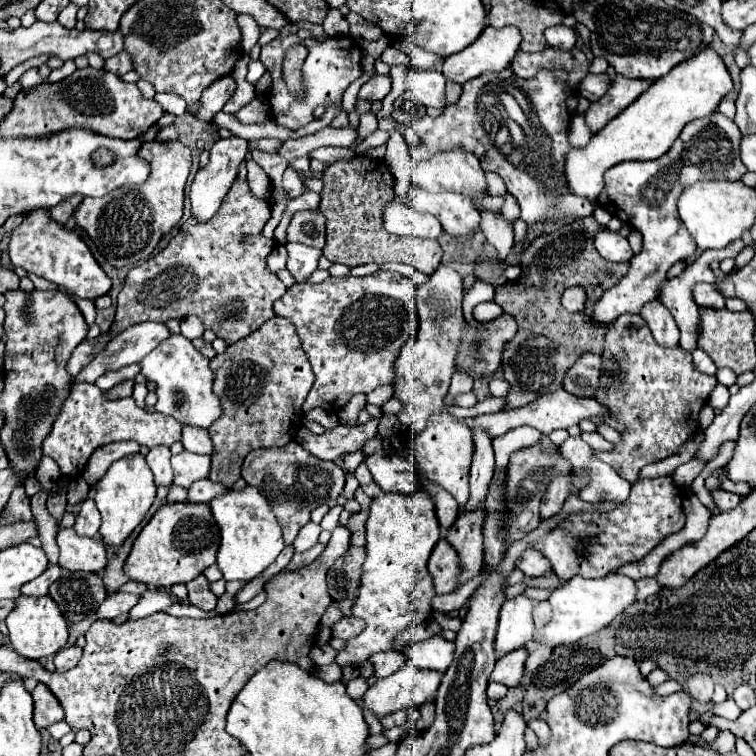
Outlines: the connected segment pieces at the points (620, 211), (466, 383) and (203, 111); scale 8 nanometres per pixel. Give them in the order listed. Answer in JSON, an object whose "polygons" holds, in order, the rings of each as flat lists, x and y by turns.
{"polygons":[[[715,111,705,119,689,123,663,157,653,161,625,161,605,171,605,187,597,197,599,205,643,233,643,251,633,257,629,273,613,289,607,289,595,305,591,317,597,323,609,325,623,313,639,313,645,303,659,297,659,287,665,285,667,271,697,251,695,239,677,213,677,199,687,185,703,179,741,179,747,167,739,157,739,141,741,133,737,125]],[[455,373,455,377,451,379,451,387,449,387,445,399,453,401,457,395,467,393,467,391,471,391,471,389,473,389,473,379,471,379,467,373]],[[223,77,223,79,215,81,215,85,209,85,203,91,197,119,205,121,205,123,211,121,215,117,215,113,219,113,223,109,223,105,231,99,231,95,235,93,235,87,237,87,237,83,233,77]]]}

